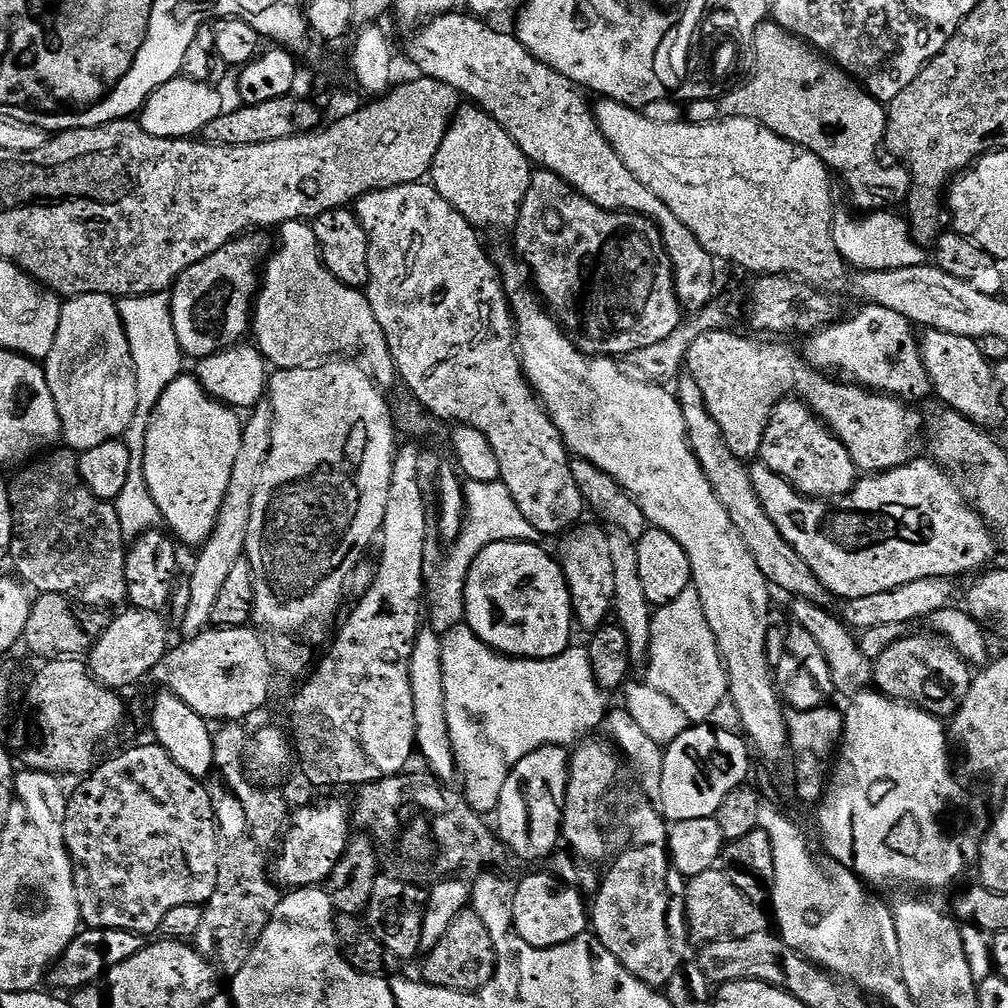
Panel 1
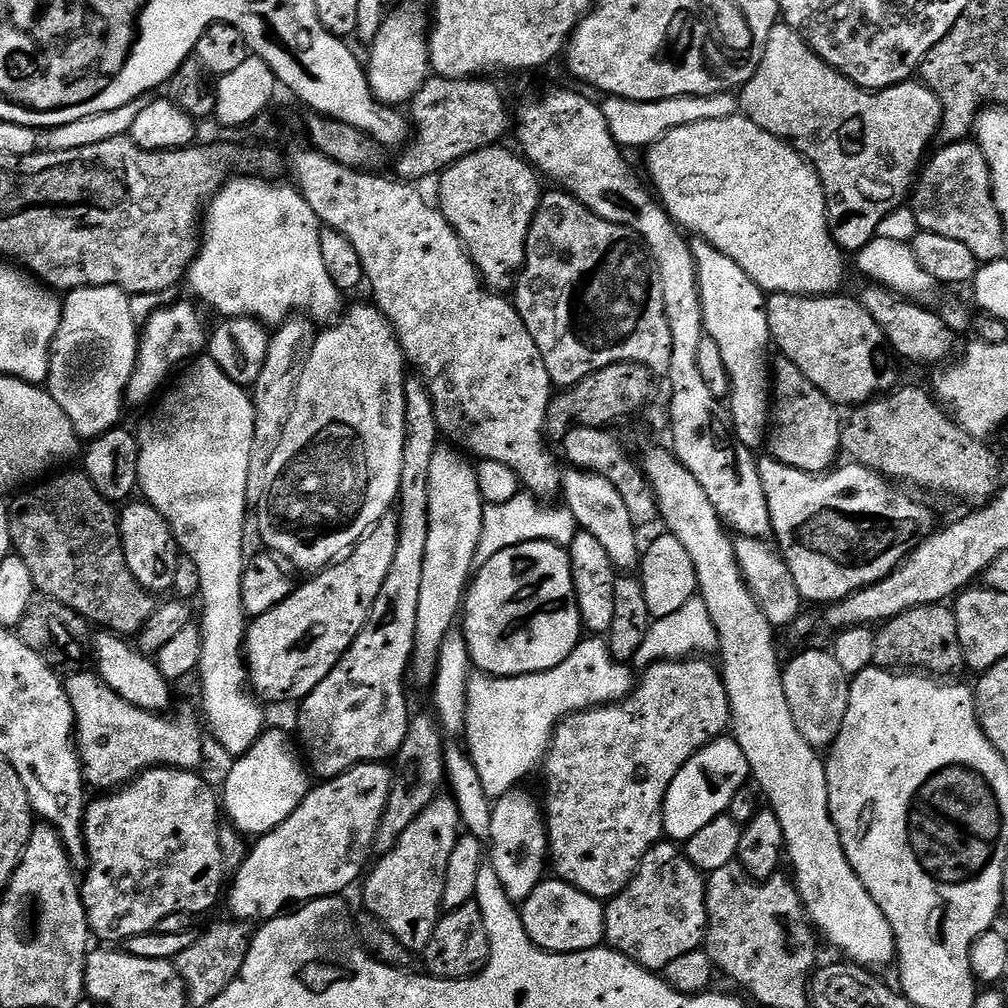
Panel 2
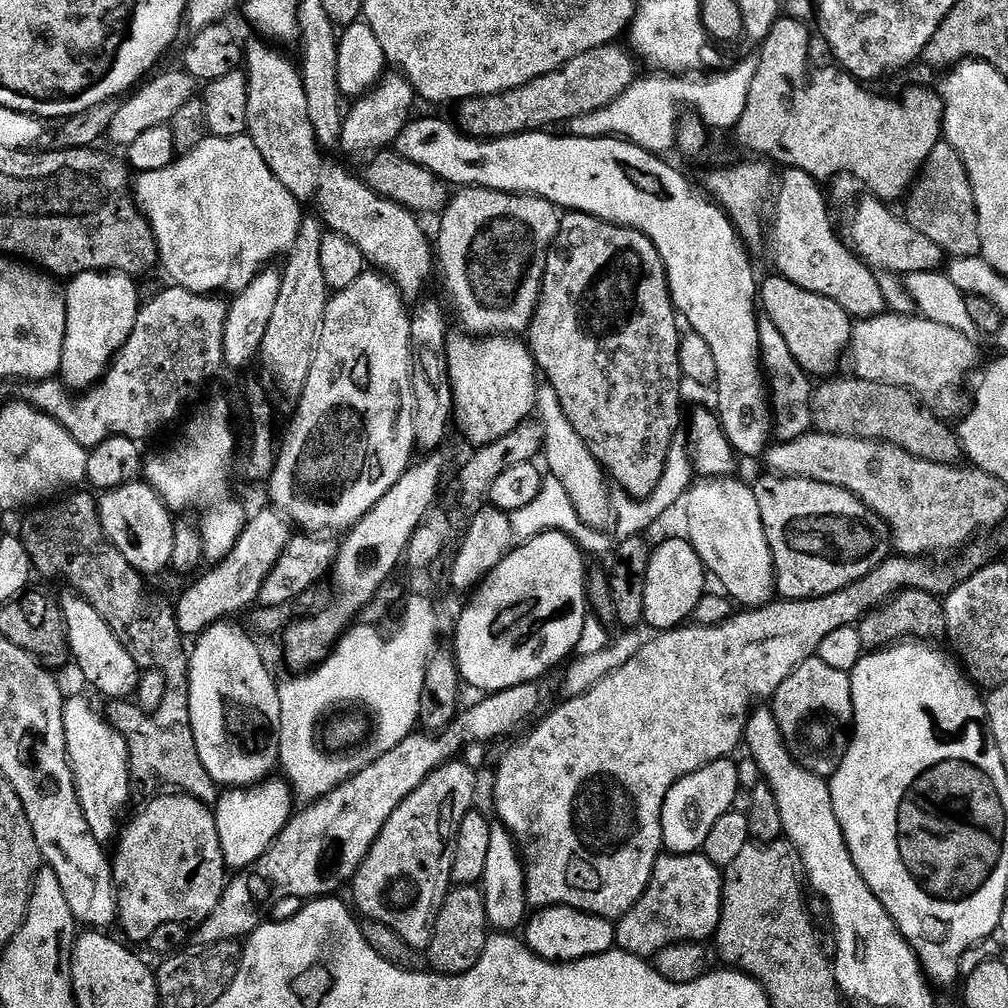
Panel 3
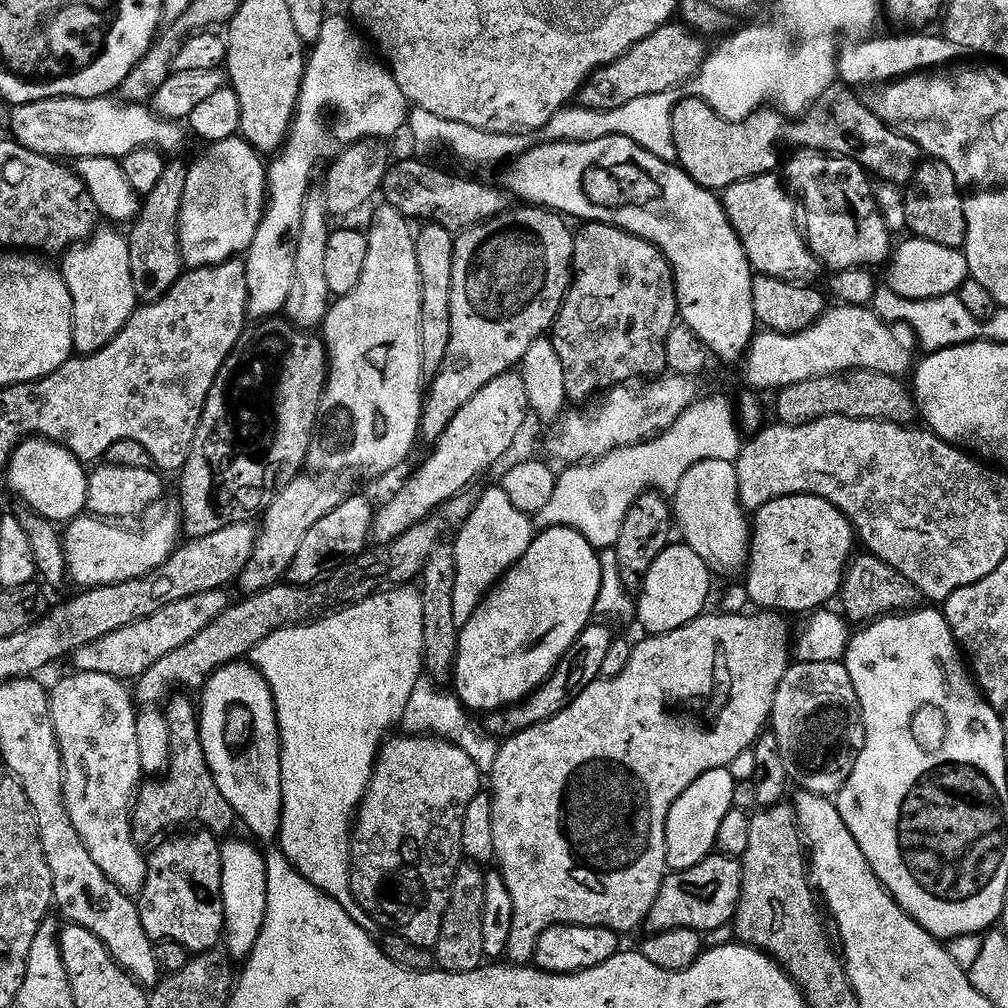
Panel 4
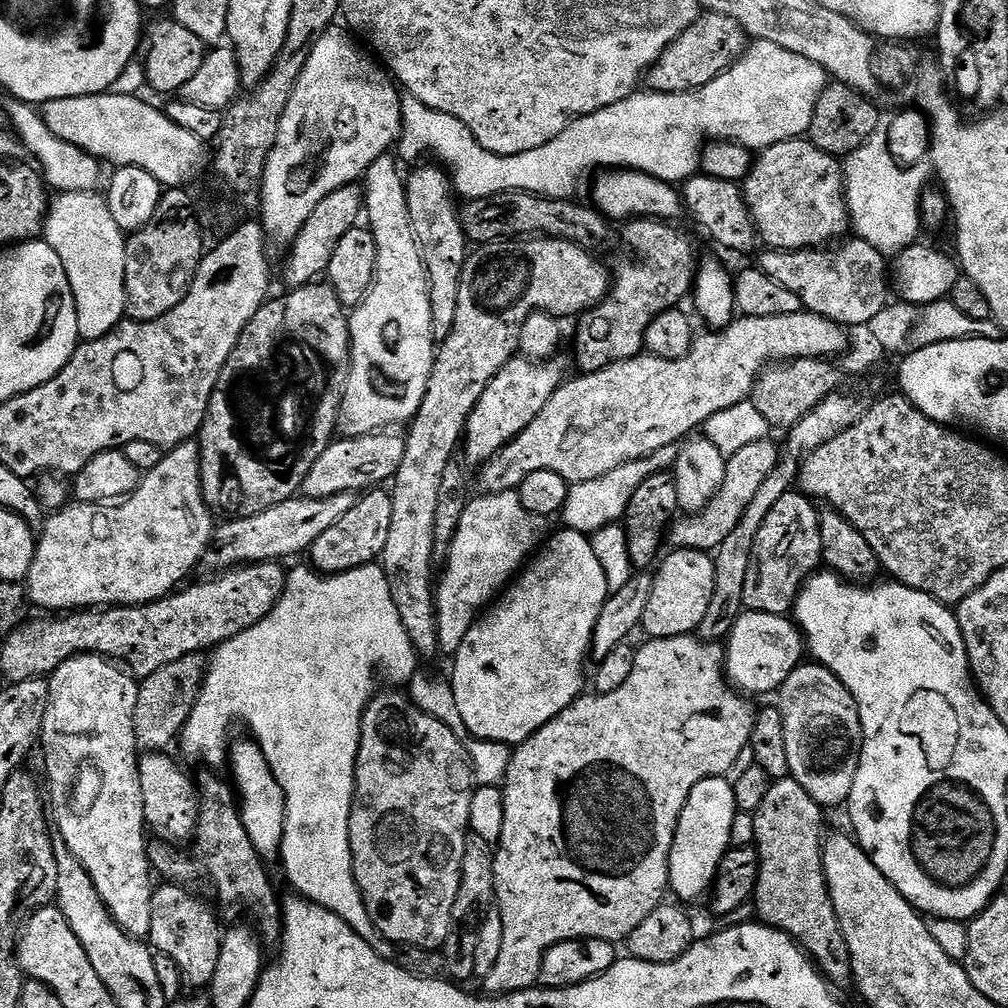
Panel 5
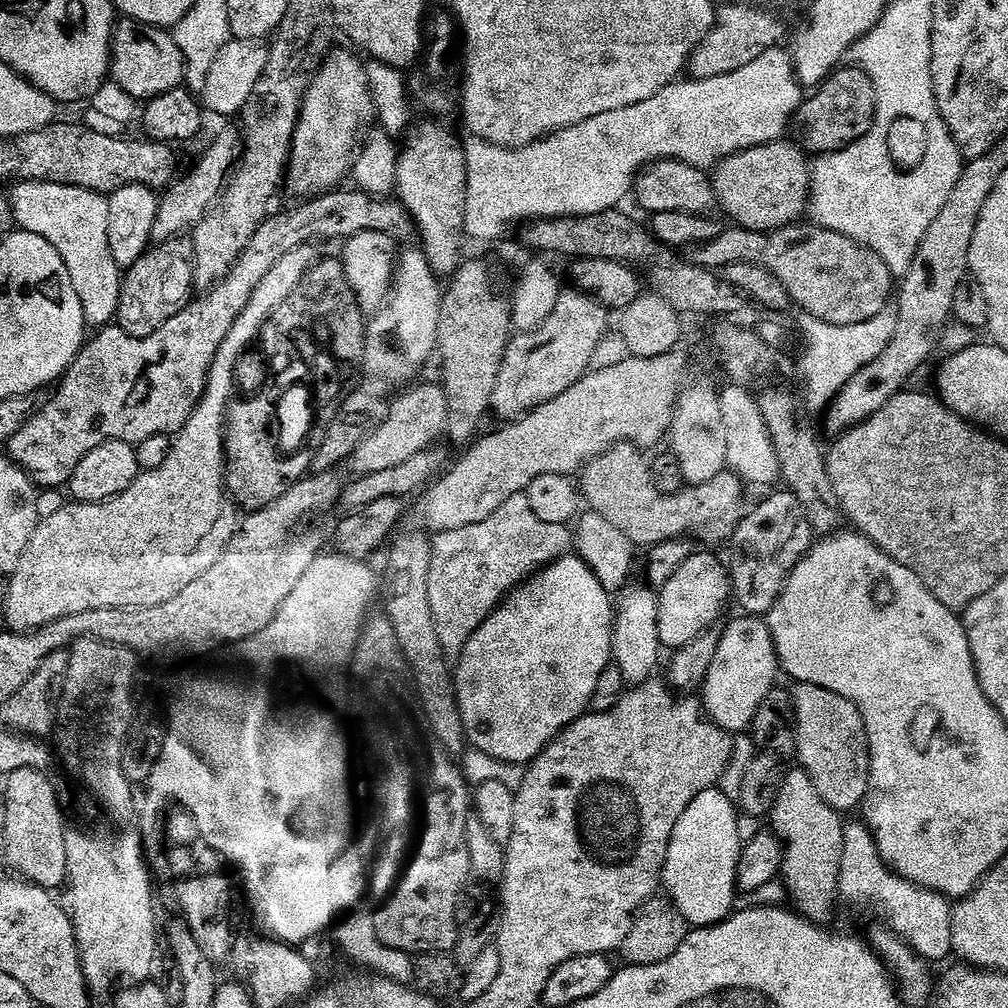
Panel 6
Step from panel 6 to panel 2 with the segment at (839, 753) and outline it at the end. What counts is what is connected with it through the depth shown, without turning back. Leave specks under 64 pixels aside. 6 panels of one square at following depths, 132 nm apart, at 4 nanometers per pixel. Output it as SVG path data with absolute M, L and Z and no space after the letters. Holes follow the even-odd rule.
M828 650L800 652L789 664L787 661L783 665L782 671L786 702L790 702L790 714L794 714L798 734L802 734L802 738L806 738L814 749L831 748L846 718L846 706L850 702L850 678Z

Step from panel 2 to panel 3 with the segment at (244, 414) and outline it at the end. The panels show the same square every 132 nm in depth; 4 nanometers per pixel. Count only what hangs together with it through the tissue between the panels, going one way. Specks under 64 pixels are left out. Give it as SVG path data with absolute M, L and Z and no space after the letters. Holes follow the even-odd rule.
M212 400L184 428L184 437L173 448L164 448L145 459L143 479L158 492L164 503L176 514L184 514L187 508L201 508L204 517L198 520L201 538L204 540L204 555L212 562L219 562L234 550L246 523L244 508L232 497L228 483L232 480L232 467L236 464L236 432L232 429L232 408L224 400ZM236 622L211 624L200 633L186 664L190 726L194 726L198 758L212 781L225 789L250 788L277 771L282 718L278 680L264 665L257 641L232 623Z

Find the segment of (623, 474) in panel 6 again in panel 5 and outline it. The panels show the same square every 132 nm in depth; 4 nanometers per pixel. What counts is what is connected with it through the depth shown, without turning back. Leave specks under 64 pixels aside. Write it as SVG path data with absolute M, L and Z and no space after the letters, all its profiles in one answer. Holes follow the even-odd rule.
M771 439L750 442L750 446L742 446L738 454L727 457L724 466L724 477L718 494L705 508L695 514L684 514L671 525L670 544L673 549L696 548L700 552L711 553L730 535L730 530L738 526L742 514L746 514L746 506L750 506L754 494L758 494L758 486L774 470L774 466L780 461L781 449L772 445Z

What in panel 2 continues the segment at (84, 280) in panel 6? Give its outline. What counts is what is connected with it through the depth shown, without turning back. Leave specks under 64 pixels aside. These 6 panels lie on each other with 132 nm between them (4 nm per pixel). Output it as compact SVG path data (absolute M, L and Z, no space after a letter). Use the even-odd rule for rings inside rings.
M98 286L76 288L63 297L58 334L52 343L52 356L48 359L46 387L54 402L66 410L66 418L70 418L77 436L95 438L121 423L120 415L126 409L128 383L136 369L137 351L138 322L132 313L129 293L120 288Z

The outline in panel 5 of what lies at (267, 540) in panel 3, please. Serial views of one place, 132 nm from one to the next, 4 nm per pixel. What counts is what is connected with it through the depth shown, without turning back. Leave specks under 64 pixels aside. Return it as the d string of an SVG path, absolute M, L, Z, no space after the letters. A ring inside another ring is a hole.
M373 434L371 436L349 436L336 438L314 462L309 476L302 487L303 495L312 496L316 500L330 498L339 492L363 493L375 489L385 480L391 481L396 475L404 453L404 436L388 436L392 434Z

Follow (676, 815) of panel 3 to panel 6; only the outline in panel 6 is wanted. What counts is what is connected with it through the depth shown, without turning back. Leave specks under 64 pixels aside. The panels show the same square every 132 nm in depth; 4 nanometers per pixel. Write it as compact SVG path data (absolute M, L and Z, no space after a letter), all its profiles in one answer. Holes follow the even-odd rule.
M719 787L702 790L702 794L698 794L698 798L694 798L686 810L682 810L682 818L678 818L678 826L674 826L662 877L663 887L668 887L667 899L676 905L693 929L712 928L733 915L738 895L736 873L740 870L741 851L737 805Z

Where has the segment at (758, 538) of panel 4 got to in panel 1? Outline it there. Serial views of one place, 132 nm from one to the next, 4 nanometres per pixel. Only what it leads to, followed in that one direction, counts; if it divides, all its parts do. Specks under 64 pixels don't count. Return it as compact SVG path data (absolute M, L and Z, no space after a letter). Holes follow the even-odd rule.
M913 458L907 464L903 464L900 468L895 468L889 472L877 472L875 474L865 475L863 478L857 479L856 487L851 488L844 496L837 496L835 500L813 500L811 496L803 496L794 486L790 486L790 482L786 482L786 478L782 478L778 474L774 474L774 470L770 470L770 466L759 462L751 465L752 485L760 499L760 505L764 507L764 512L770 514L770 522L774 522L774 526L778 526L778 530L782 534L782 538L786 538L786 542L790 542L790 546L794 546L796 553L802 558L802 562L806 562L806 566L810 566L810 570L814 570L814 574L818 578L818 582L822 582L822 586L826 591L832 593L833 597L839 598L841 601L853 600L854 598L867 598L870 594L883 594L886 590L894 590L898 586L906 586L906 582L918 582L918 578L957 578L956 576L964 576L967 572L979 573L984 563L995 554L998 549L998 540L991 528L985 523L979 512L972 507L971 503L966 499L961 485L951 480L949 473L941 468L939 464L931 459Z

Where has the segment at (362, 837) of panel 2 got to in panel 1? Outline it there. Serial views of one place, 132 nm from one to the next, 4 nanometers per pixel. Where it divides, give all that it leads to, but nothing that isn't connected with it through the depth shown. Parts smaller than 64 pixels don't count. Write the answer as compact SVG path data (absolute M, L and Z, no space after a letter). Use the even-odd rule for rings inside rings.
M328 800L317 808L300 808L297 812L295 809L274 860L277 885L288 890L323 885L348 848L348 820L350 824L349 805L347 808L340 800Z

